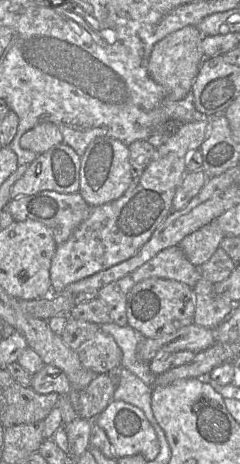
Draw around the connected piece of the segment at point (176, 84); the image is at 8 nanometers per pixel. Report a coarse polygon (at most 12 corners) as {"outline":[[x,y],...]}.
{"outline":[[198,27],[153,46],[148,73],[165,100],[190,97],[205,58]]}

